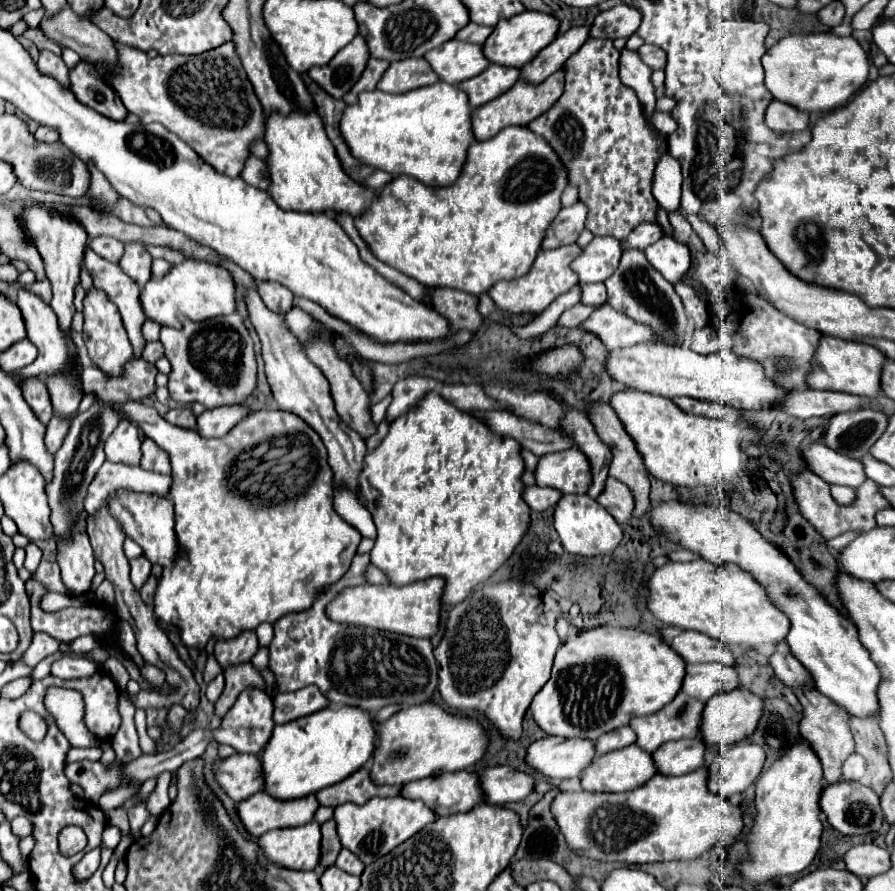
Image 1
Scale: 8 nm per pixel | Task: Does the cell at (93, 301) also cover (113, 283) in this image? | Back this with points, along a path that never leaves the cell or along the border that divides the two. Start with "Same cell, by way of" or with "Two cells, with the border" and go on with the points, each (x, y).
Two cells, with the border (94, 287), (99, 291), (104, 291), (105, 295), (117, 306), (117, 311), (120, 313), (133, 348), (134, 359)

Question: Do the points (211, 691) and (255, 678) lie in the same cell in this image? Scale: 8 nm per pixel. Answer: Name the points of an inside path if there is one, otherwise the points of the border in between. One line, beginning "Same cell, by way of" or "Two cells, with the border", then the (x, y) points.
Two cells, with the border (215, 704), (218, 701), (218, 698), (220, 698), (220, 696), (222, 695), (222, 692), (225, 688), (225, 678), (223, 673)

